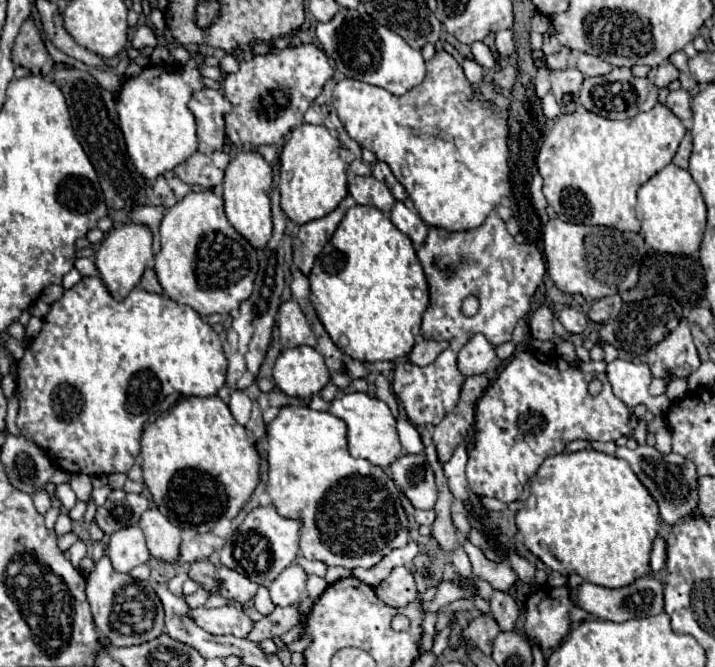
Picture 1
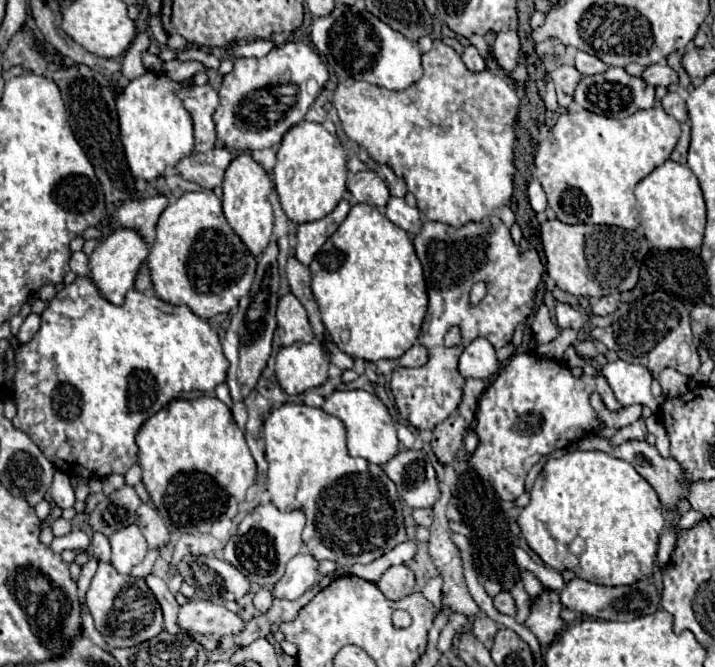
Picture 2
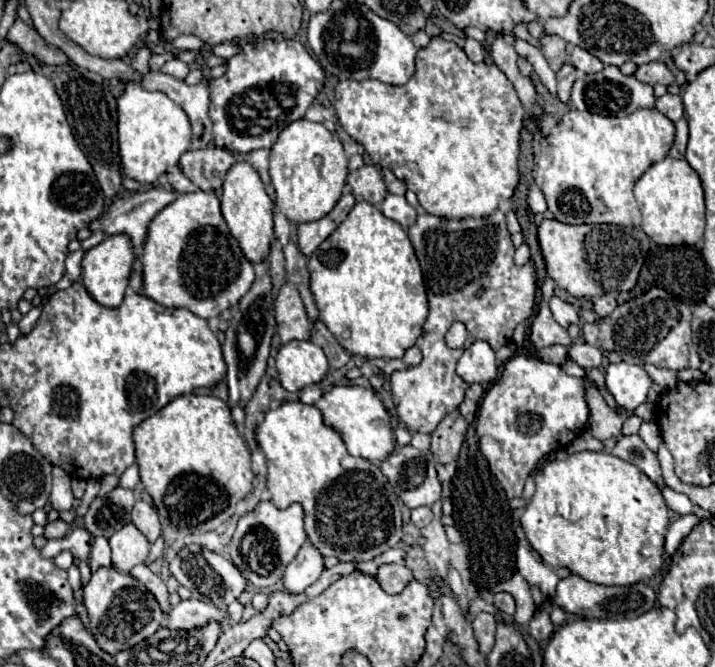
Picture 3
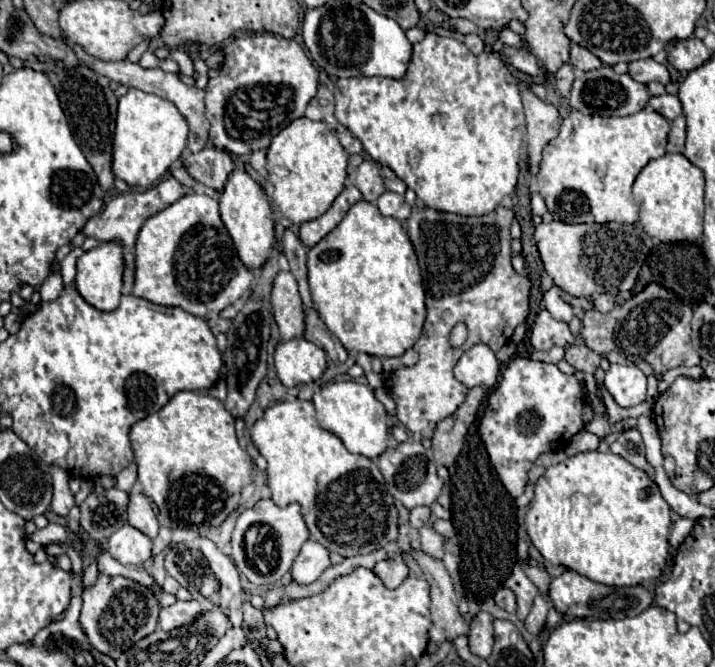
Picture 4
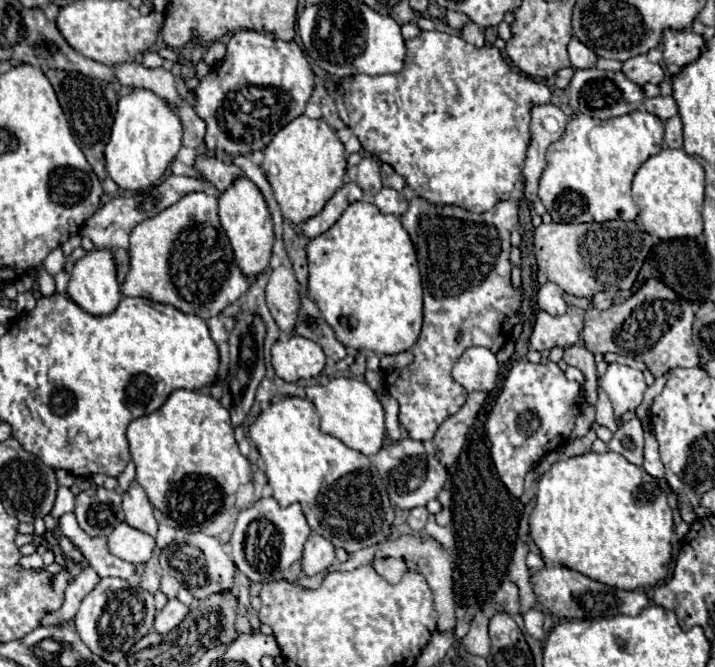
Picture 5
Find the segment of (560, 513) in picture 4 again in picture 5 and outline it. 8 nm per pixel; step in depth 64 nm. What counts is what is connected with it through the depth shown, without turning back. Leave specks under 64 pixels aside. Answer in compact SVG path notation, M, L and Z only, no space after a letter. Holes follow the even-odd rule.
M586 452L582 456L558 460L538 480L536 504L528 524L530 536L540 548L544 562L560 562L562 566L572 568L596 582L622 590L636 590L644 586L656 586L668 574L674 520L666 492L660 488L658 480L652 478L644 468L628 462L620 454Z

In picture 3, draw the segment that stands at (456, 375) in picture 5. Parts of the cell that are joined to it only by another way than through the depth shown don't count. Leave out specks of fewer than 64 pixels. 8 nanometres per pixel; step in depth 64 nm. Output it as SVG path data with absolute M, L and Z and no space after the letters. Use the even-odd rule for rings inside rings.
M476 340L460 356L456 372L468 384L470 382L490 384L492 380L496 380L496 376L498 376L498 362L496 362L492 346L488 342L484 342L484 340Z

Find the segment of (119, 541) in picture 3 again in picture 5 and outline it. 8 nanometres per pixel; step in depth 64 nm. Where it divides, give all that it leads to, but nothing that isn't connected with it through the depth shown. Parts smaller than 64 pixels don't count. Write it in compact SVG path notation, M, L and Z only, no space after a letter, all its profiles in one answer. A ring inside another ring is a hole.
M122 522L108 540L108 548L114 556L118 556L124 562L132 562L132 564L146 564L148 558L152 556L156 544L154 538L128 526L126 522Z

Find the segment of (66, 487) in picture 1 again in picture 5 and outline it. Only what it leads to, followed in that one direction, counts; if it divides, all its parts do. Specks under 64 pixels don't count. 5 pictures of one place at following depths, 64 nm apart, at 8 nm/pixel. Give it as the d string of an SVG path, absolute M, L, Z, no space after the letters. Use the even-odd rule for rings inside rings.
M58 486L56 502L54 502L54 508L52 508L52 516L60 518L62 514L72 512L72 510L74 510L74 494L66 486Z

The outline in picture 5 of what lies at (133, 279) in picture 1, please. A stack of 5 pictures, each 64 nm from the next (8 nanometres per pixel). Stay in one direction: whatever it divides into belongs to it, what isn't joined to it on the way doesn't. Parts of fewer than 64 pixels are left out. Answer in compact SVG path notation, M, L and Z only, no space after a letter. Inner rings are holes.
M92 250L86 252L76 264L70 274L70 286L68 286L68 296L76 300L86 312L92 312L94 316L104 316L116 310L118 302L122 300L120 284L116 278L116 262L112 250Z

